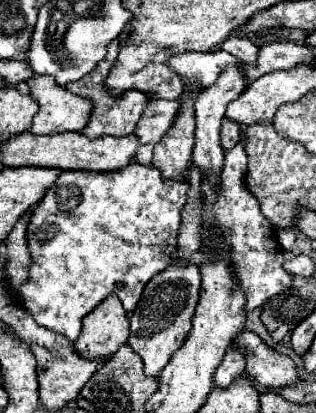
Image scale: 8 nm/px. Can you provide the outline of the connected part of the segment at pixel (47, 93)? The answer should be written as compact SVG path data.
M34 75L26 83L30 87L32 99L40 107L38 109L38 115L32 121L30 133L34 133L34 135L54 135L54 133L62 133L62 131L82 131L86 127L86 123L90 121L90 115L92 115L92 99L80 97L80 95L68 91L66 87L60 87L48 75Z

